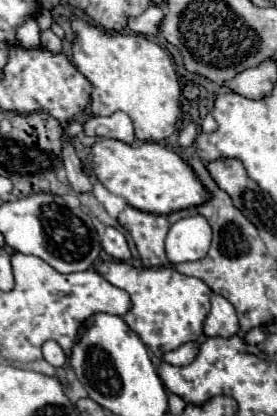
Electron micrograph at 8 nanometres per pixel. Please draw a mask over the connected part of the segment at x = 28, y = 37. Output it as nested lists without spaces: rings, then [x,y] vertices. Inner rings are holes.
[[[29,16],[29,20],[25,20],[25,24],[21,24],[21,28],[17,28],[17,42],[23,48],[37,48],[39,44],[39,24],[35,16]]]

